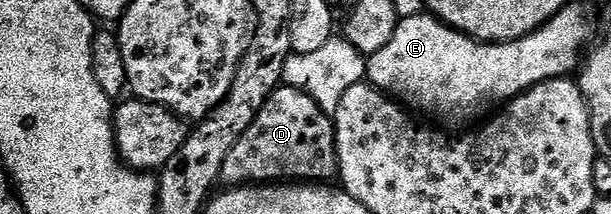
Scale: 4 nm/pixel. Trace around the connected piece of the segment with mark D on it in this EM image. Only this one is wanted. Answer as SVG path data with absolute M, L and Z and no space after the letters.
M280 85L272 90L265 105L257 113L253 125L239 135L237 145L225 157L221 179L228 188L244 185L279 185L284 181L331 181L338 176L339 162L335 149L335 125L332 116L323 112L321 105L296 87Z

